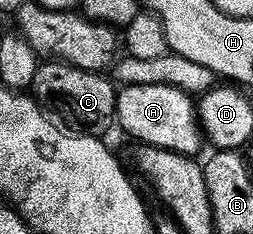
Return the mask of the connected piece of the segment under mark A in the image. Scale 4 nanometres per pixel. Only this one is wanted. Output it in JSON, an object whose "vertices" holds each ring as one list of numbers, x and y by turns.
{"vertices":[[130,84,129,86,120,86,116,92,115,125,117,127,121,126,130,137,137,138,137,143,146,146,157,146,175,154,199,155,202,131,198,117,198,106,194,101,193,95,186,93,185,90,179,90,166,84]]}

